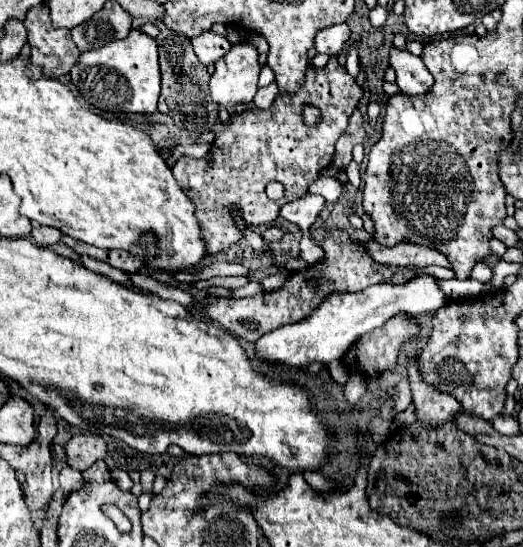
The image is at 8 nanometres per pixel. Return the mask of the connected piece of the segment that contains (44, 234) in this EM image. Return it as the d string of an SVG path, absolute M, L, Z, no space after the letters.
M33 224L33 232L31 232L31 238L35 244L41 244L41 246L53 246L61 240L61 232L59 230L51 230L49 226L41 226L41 224Z

